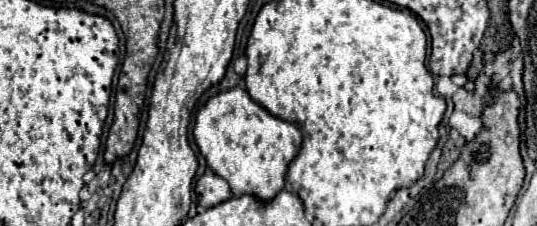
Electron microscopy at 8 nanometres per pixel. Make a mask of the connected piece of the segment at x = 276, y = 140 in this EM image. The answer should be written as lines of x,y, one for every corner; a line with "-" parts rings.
236,86
210,96
198,110
194,140
206,164
230,184
234,196
254,194
260,200
272,200
284,188
286,168
300,150
302,134
298,126
272,116
244,88

